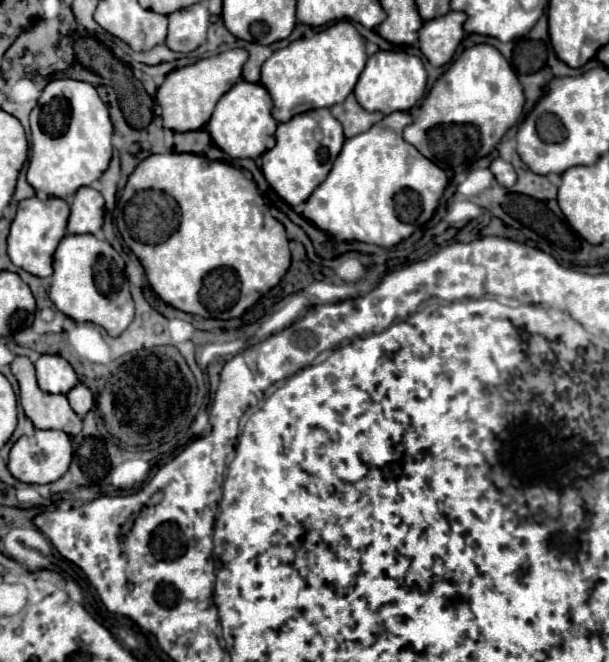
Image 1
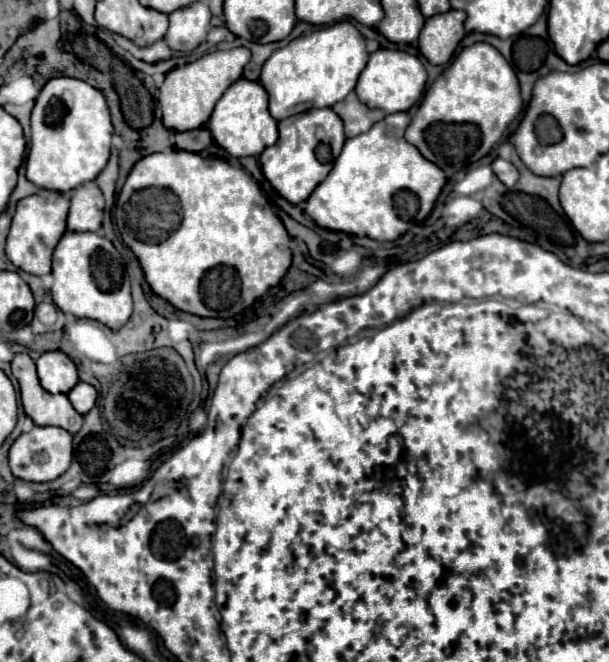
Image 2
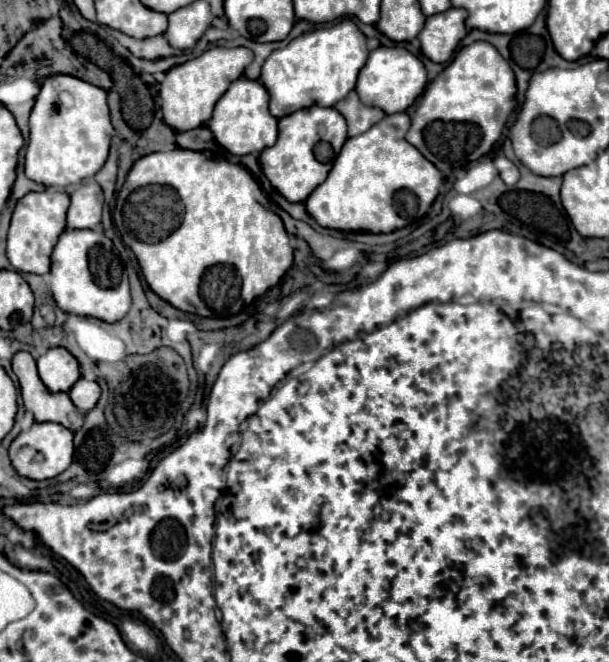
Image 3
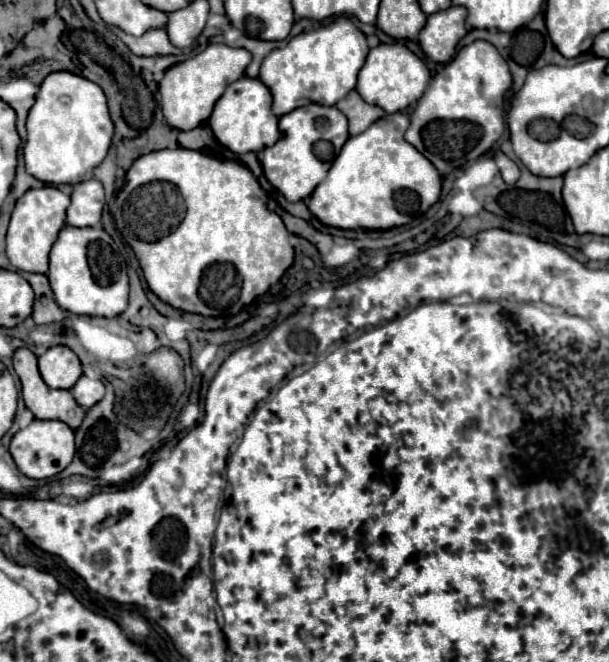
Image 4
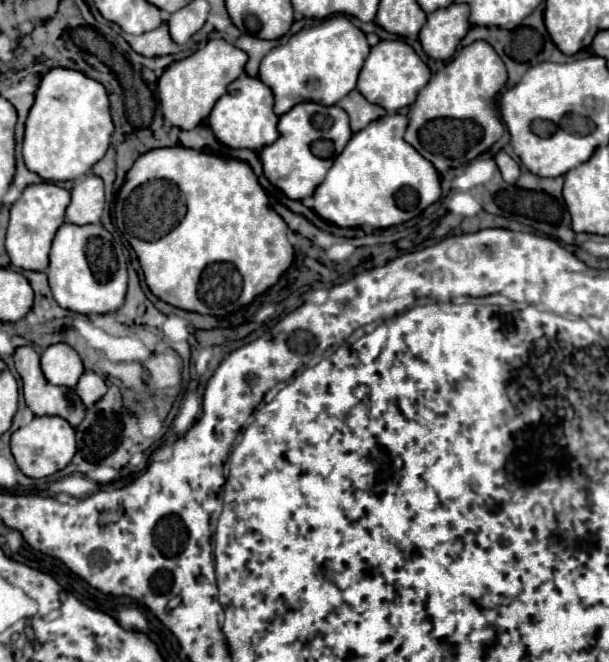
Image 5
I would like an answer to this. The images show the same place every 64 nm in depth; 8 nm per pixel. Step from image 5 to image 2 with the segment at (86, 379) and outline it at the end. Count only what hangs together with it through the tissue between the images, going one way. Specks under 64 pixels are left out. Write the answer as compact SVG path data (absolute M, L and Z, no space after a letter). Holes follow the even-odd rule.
M78 382L70 392L68 392L68 398L72 402L72 406L80 412L80 414L86 414L90 412L94 406L96 406L96 398L98 398L98 392L92 384L86 384L86 382Z

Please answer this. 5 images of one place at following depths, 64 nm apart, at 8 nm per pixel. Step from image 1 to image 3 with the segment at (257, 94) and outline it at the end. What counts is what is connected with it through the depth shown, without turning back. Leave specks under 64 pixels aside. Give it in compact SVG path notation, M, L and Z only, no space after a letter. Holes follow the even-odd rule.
M240 76L230 84L224 96L214 108L214 116L208 122L208 128L214 132L218 144L222 144L230 154L260 154L264 148L272 146L278 136L278 120L268 110L268 90L258 80L248 80Z

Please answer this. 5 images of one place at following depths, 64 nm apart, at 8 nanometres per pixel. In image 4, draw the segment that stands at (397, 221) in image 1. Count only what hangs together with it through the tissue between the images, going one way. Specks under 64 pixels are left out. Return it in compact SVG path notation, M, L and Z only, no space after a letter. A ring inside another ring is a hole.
M402 112L376 120L360 136L350 136L322 184L310 198L310 212L328 226L344 230L388 230L408 224L440 198L442 178L430 160L424 160L404 140L408 116Z

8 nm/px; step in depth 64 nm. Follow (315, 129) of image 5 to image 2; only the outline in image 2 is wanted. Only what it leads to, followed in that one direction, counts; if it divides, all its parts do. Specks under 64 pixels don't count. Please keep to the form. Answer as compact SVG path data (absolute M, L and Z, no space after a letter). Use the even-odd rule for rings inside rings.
M312 108L308 112L284 118L278 122L278 142L270 148L266 148L260 156L260 164L262 164L262 172L268 182L292 204L300 204L304 202L312 190L328 176L328 172L332 170L332 162L334 158L340 154L342 144L344 144L344 122L340 120L340 116L336 116L330 108ZM326 144L330 146L328 156L320 158L316 154L316 146Z

